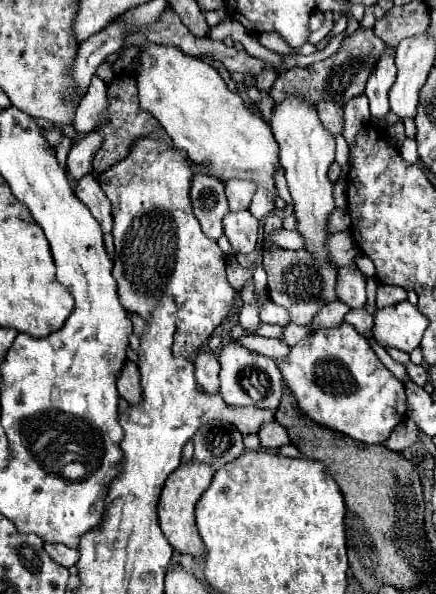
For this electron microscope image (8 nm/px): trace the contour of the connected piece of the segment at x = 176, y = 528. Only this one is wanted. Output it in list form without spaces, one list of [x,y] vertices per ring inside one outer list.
[[[186,462],[180,464],[166,480],[162,494],[160,494],[160,502],[158,502],[158,518],[160,518],[160,528],[164,532],[164,536],[168,538],[168,542],[172,544],[174,550],[182,552],[182,554],[190,554],[190,556],[202,556],[204,554],[204,544],[202,538],[198,536],[196,530],[196,520],[194,520],[194,506],[200,500],[200,496],[204,494],[204,490],[210,486],[214,476],[214,468],[210,468],[208,464],[202,462]]]

